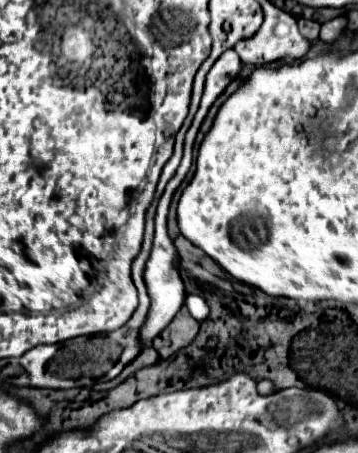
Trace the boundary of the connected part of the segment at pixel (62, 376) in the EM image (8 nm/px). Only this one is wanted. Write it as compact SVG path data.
M153 218L149 220L149 224L145 228L147 230L145 230L145 240L143 240L143 250L139 252L139 258L135 258L135 262L133 262L133 282L135 282L137 292L139 292L139 306L137 306L135 314L131 316L131 320L125 326L121 326L119 330L103 334L103 338L105 338L103 350L95 348L95 340L93 342L89 340L89 346L85 346L85 338L75 338L71 342L61 342L59 346L37 346L35 350L23 354L17 362L23 368L23 372L17 376L17 386L35 386L35 388L93 386L97 382L107 382L107 380L117 378L121 374L121 370L141 354L143 346L139 342L139 332L145 324L145 318L147 318L147 312L151 306L151 298L147 294L143 272L145 272L145 264L147 264L151 248L153 248L153 236L155 236Z

